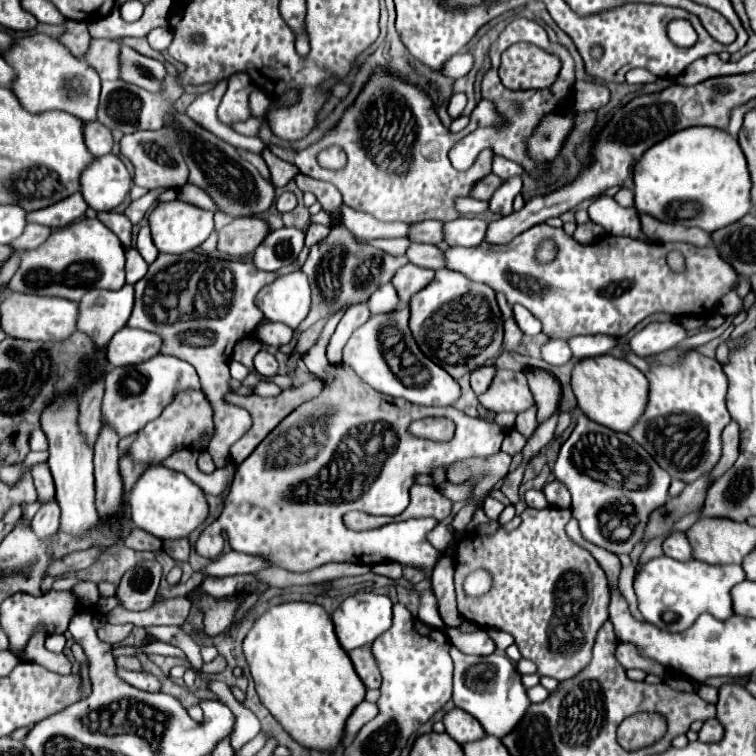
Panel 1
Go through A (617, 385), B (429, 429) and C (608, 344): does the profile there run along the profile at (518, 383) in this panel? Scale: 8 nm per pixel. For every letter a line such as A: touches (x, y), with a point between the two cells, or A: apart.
A: apart
B: apart
C: apart

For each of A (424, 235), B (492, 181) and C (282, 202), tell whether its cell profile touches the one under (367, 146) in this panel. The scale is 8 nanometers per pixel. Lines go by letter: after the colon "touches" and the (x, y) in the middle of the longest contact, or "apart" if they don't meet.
A: touches (426, 220)
B: touches (478, 182)
C: apart

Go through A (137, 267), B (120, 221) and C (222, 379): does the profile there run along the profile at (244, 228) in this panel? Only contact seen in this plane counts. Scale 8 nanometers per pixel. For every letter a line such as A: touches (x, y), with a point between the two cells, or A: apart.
A: apart
B: apart
C: touches (236, 258)

